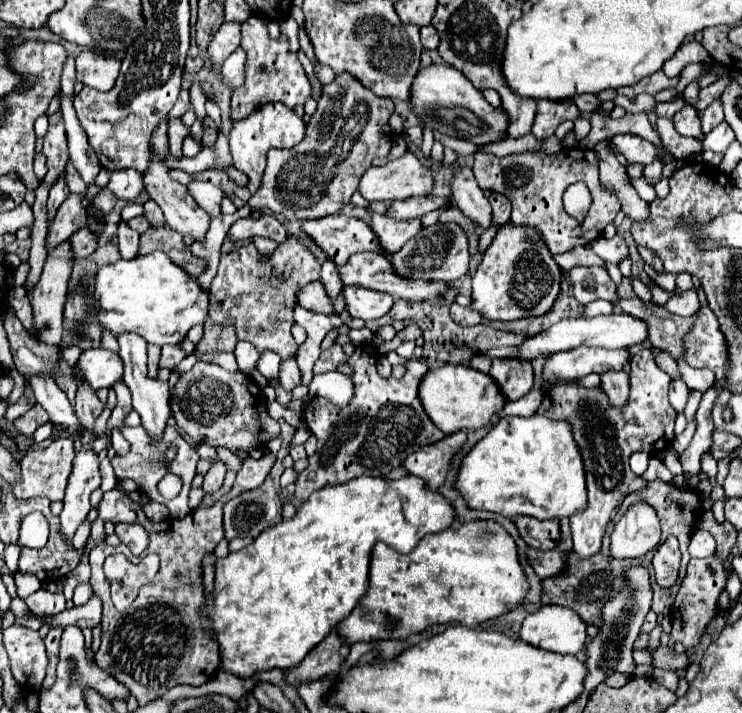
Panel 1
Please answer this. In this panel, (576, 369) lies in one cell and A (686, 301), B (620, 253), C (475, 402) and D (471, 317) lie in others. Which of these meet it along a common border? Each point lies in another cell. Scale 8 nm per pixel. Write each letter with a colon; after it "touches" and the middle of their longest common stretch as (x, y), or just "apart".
A: apart
B: apart
C: apart
D: apart

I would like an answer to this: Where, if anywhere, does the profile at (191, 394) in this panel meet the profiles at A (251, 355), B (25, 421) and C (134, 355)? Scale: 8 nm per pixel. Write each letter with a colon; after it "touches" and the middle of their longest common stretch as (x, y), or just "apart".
A: touches (244, 372)
B: apart
C: touches (170, 407)

